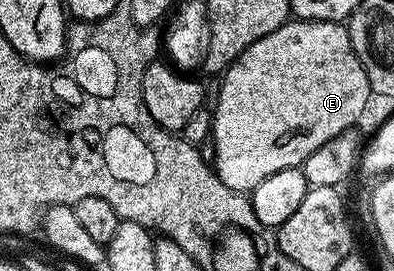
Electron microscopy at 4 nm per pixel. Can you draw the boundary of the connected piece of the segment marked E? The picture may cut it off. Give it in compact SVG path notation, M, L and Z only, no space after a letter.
M291 19L286 24L281 25L272 35L264 35L256 43L252 43L238 56L229 69L221 74L222 86L218 89L218 106L212 109L212 146L214 145L214 157L212 156L212 168L224 183L224 187L231 189L233 193L249 194L268 175L276 175L276 171L285 169L296 169L303 161L316 151L316 147L324 147L336 135L353 130L354 124L362 117L362 112L366 109L366 104L372 100L368 75L356 55L356 51L350 42L350 31L345 24L336 21L303 21L301 19Z

